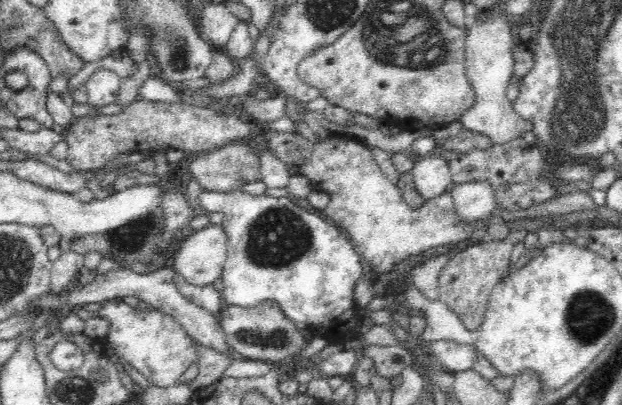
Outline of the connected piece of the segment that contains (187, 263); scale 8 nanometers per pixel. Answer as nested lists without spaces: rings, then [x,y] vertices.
[[[220,224],[192,233],[176,252],[172,268],[191,286],[206,287],[221,278],[228,256],[228,239]]]

